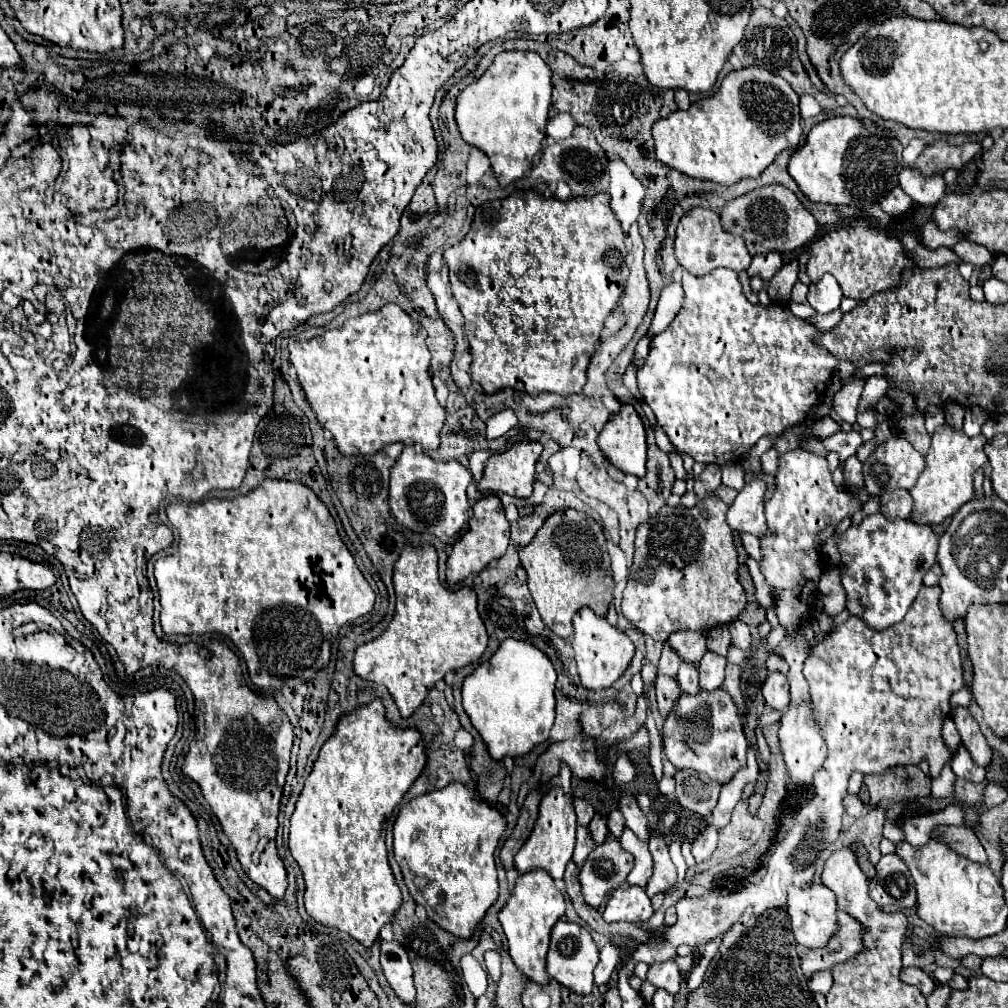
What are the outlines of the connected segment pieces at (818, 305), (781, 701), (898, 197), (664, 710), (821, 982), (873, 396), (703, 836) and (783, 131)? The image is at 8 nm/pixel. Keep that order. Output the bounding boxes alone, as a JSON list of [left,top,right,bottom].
[[807,274,843,314],[763,672,789,712],[881,188,913,216],[655,678,679,716],[809,970,833,994],[858,375,889,412],[691,828,719,862],[653,68,801,186]]

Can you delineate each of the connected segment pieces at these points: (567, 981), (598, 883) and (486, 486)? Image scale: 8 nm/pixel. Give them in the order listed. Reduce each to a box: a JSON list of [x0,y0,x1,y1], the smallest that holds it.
[[547,918,599,994],[579,832,635,908],[479,442,543,498]]

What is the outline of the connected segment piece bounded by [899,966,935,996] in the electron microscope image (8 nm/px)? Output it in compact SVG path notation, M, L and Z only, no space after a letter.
M903 968L901 970L901 976L899 976L903 982L907 982L907 984L913 984L913 986L917 986L921 992L923 992L923 996L929 996L931 992L933 992L933 988L935 988L935 984L933 984L933 980L921 970L921 968Z

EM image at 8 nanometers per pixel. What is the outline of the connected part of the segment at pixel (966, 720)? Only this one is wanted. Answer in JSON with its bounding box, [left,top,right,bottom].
[953,706,991,766]

